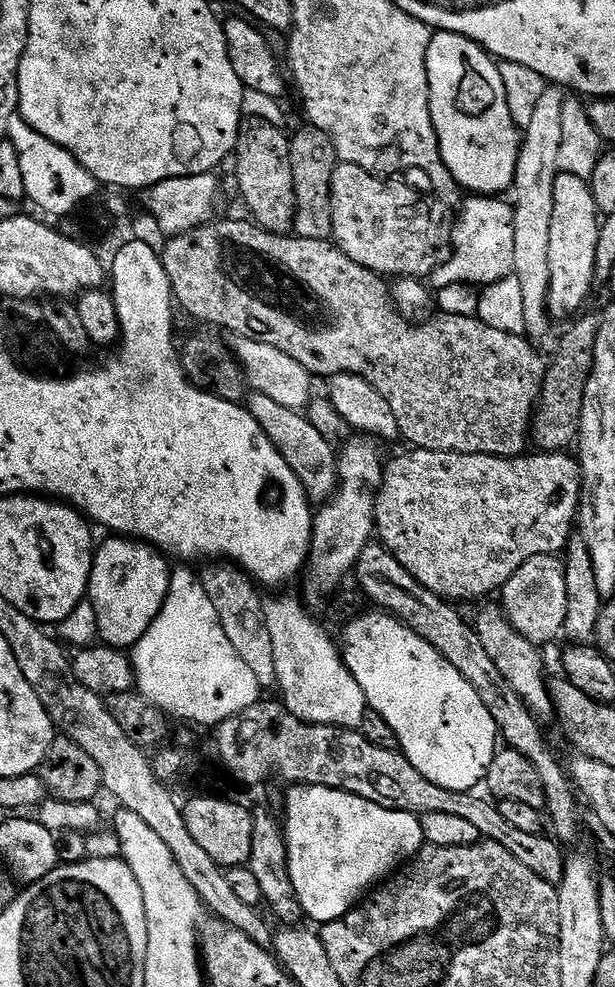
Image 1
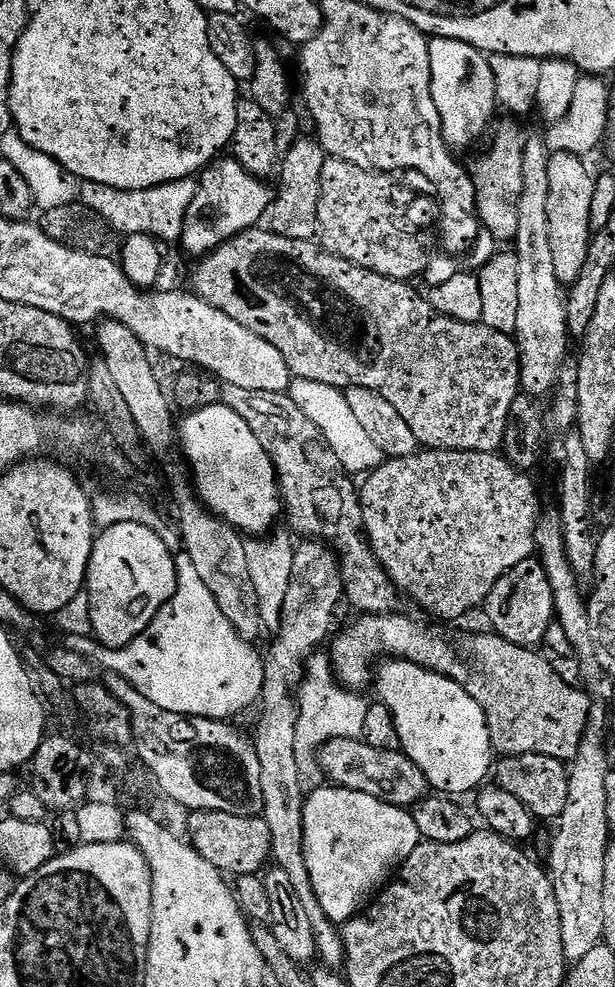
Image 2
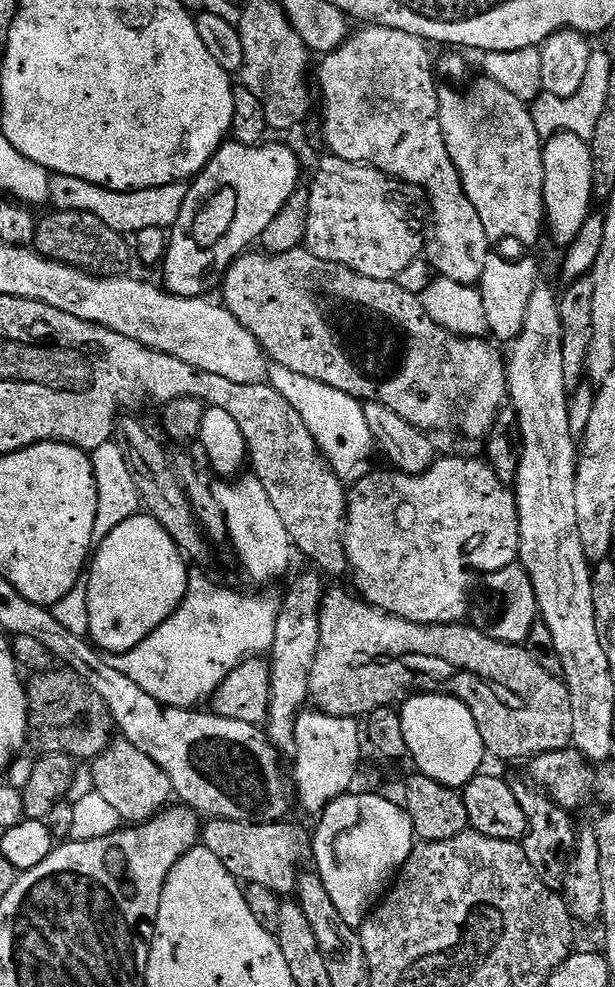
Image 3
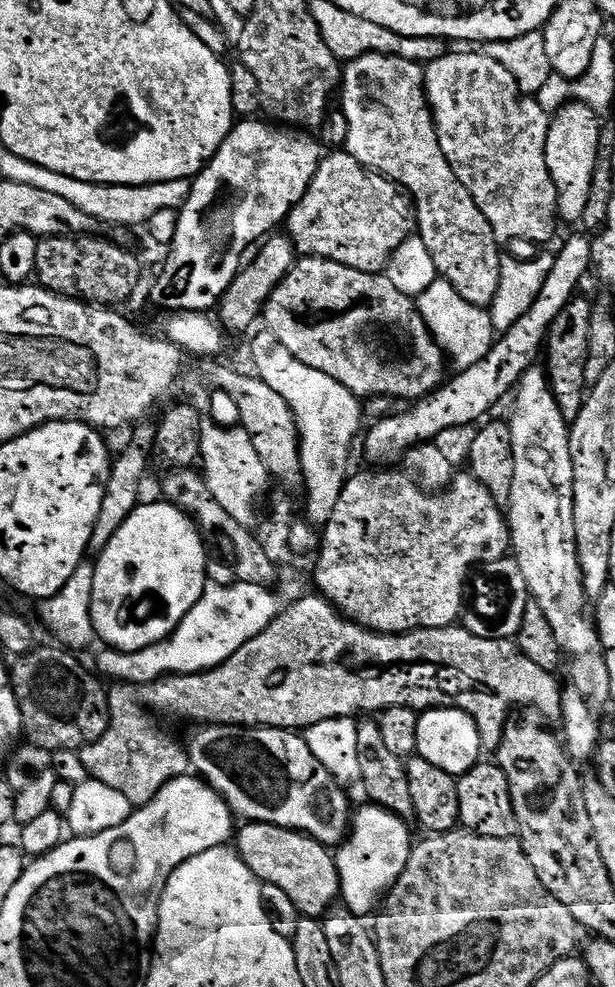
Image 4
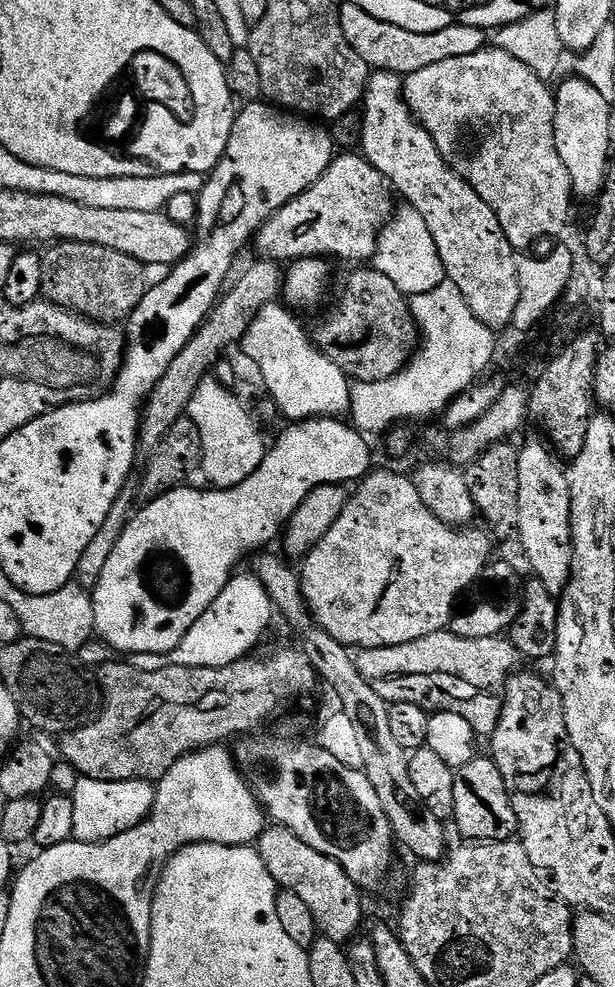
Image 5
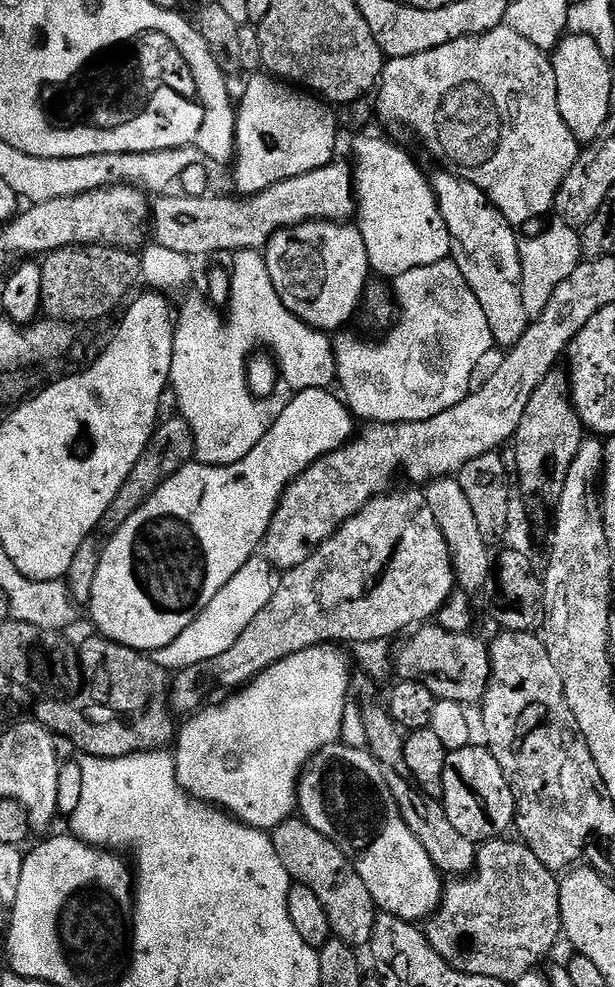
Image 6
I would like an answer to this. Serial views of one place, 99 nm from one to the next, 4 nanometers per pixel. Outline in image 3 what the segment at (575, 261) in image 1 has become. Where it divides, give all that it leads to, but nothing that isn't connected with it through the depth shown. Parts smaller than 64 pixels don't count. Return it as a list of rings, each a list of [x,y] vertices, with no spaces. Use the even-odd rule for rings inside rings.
[[[560,132],[547,137],[544,146],[544,214],[546,232],[561,246],[572,244],[590,215],[592,194],[592,160],[589,141],[575,132]]]

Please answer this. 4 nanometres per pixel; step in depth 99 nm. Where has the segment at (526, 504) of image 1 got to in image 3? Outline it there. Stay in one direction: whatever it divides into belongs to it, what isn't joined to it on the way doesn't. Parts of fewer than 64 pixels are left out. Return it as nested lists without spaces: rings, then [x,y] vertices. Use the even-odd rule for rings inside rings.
[[[471,454],[441,455],[425,472],[411,476],[406,472],[387,470],[364,476],[348,492],[348,525],[344,527],[344,545],[351,571],[356,572],[356,588],[360,599],[373,604],[392,616],[415,624],[459,624],[468,612],[468,587],[472,584],[472,572],[491,574],[517,563],[520,554],[520,519],[516,505],[516,493],[498,476],[487,459],[475,460]]]

